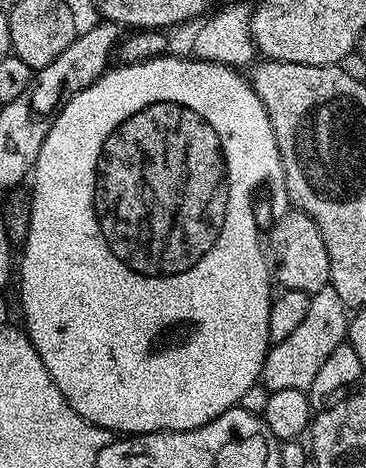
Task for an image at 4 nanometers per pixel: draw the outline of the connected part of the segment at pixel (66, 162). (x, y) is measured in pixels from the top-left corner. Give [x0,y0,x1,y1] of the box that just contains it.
[18,54,290,437]

